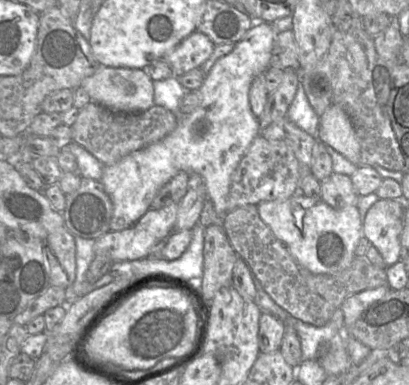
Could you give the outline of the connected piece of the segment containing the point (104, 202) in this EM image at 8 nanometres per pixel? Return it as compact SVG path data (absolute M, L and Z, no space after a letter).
M81 178L79 187L65 194L64 226L74 235L97 239L110 231L113 203L100 181Z

